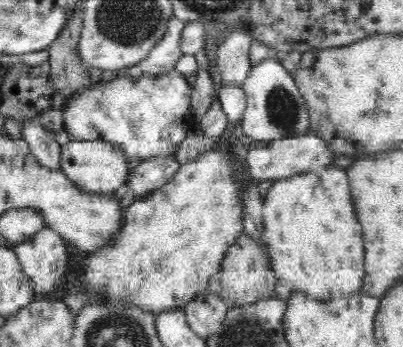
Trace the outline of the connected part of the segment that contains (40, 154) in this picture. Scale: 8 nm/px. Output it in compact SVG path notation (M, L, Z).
M22 123L22 138L30 146L31 153L39 165L58 171L61 163L62 146L56 142L55 134L36 123Z

